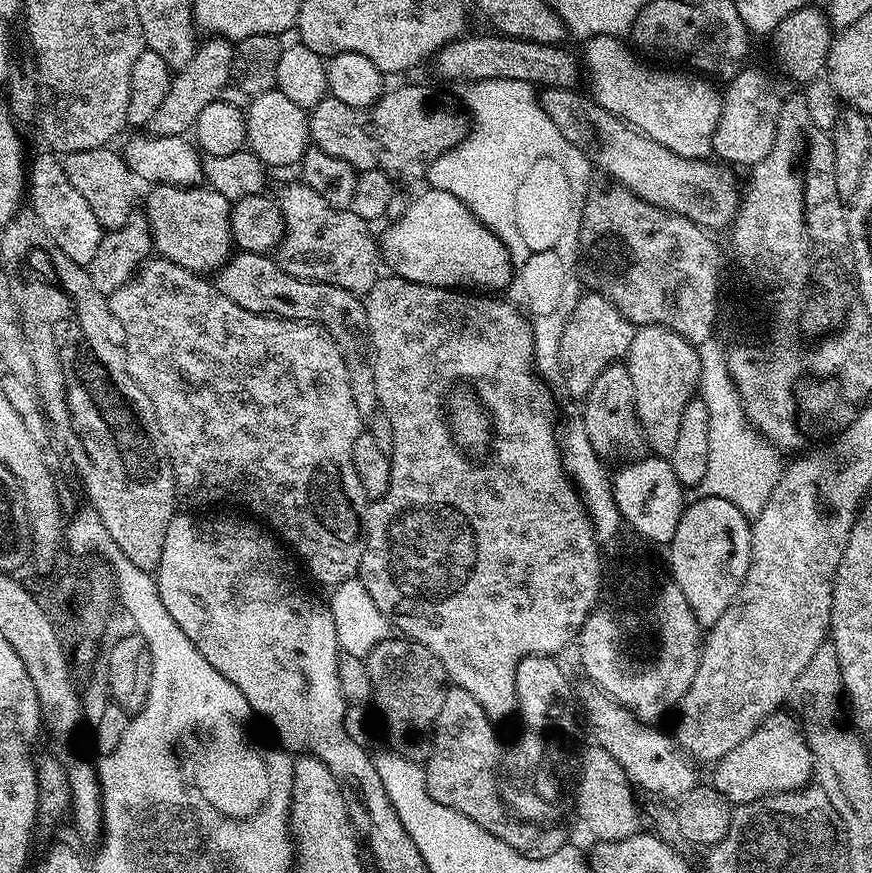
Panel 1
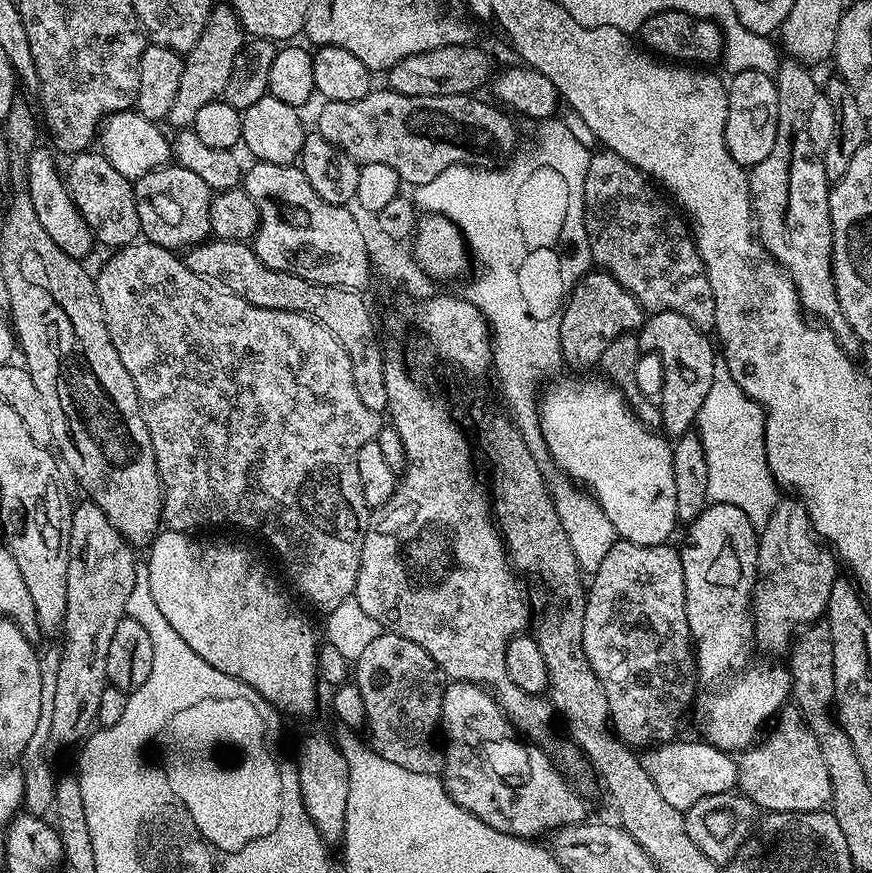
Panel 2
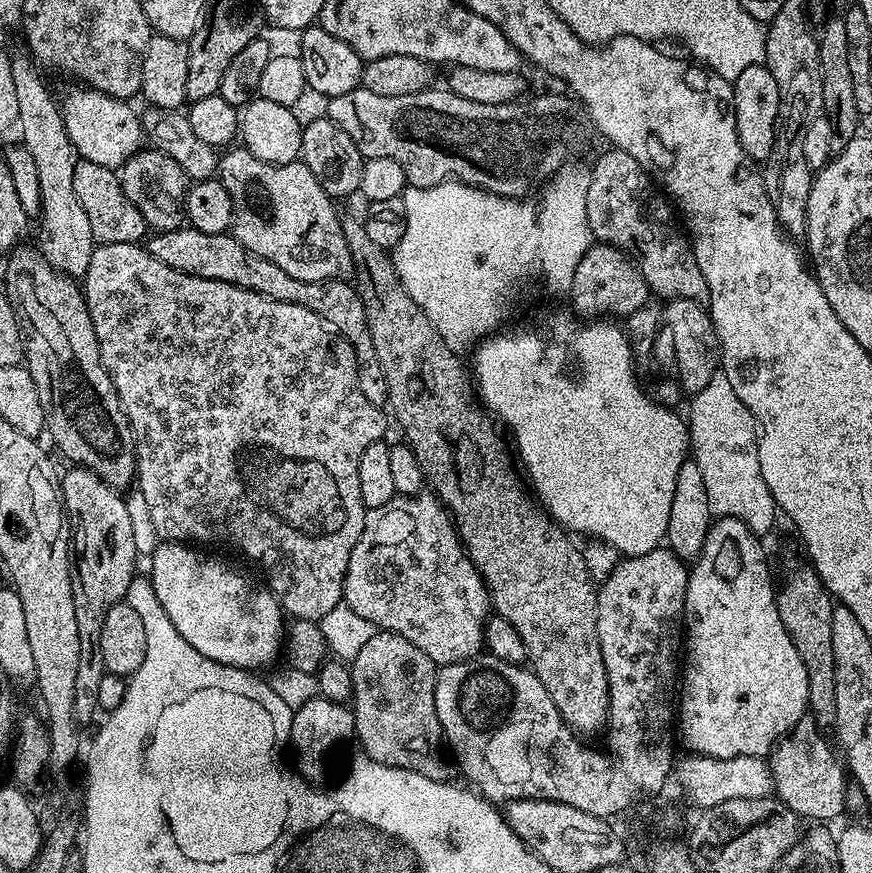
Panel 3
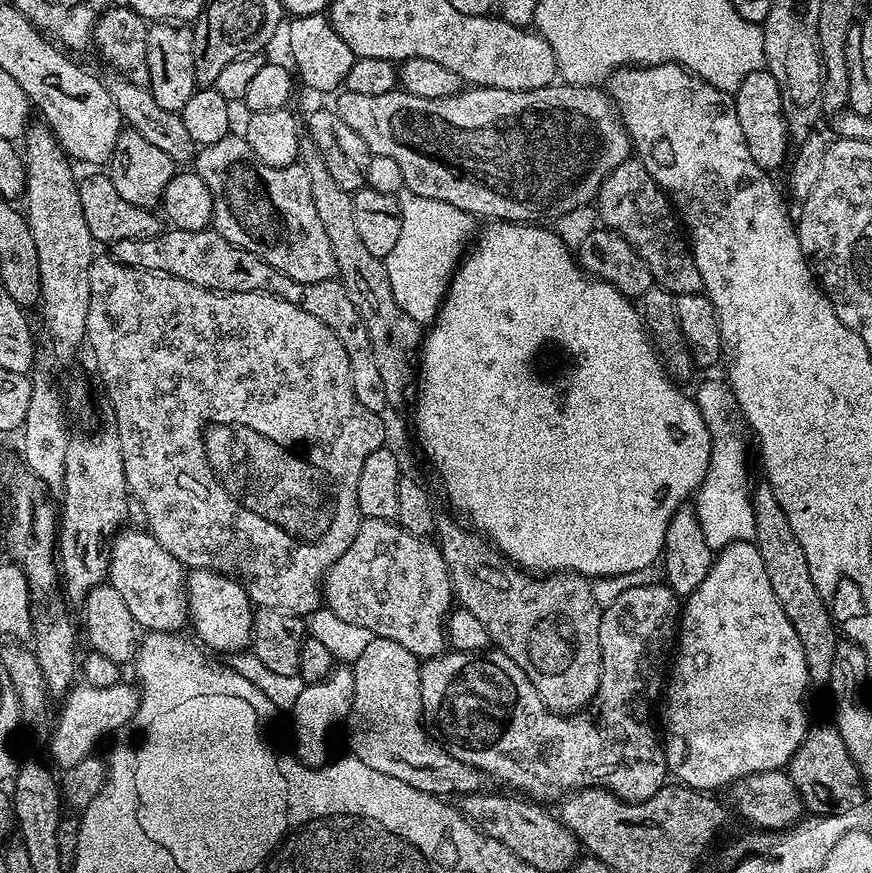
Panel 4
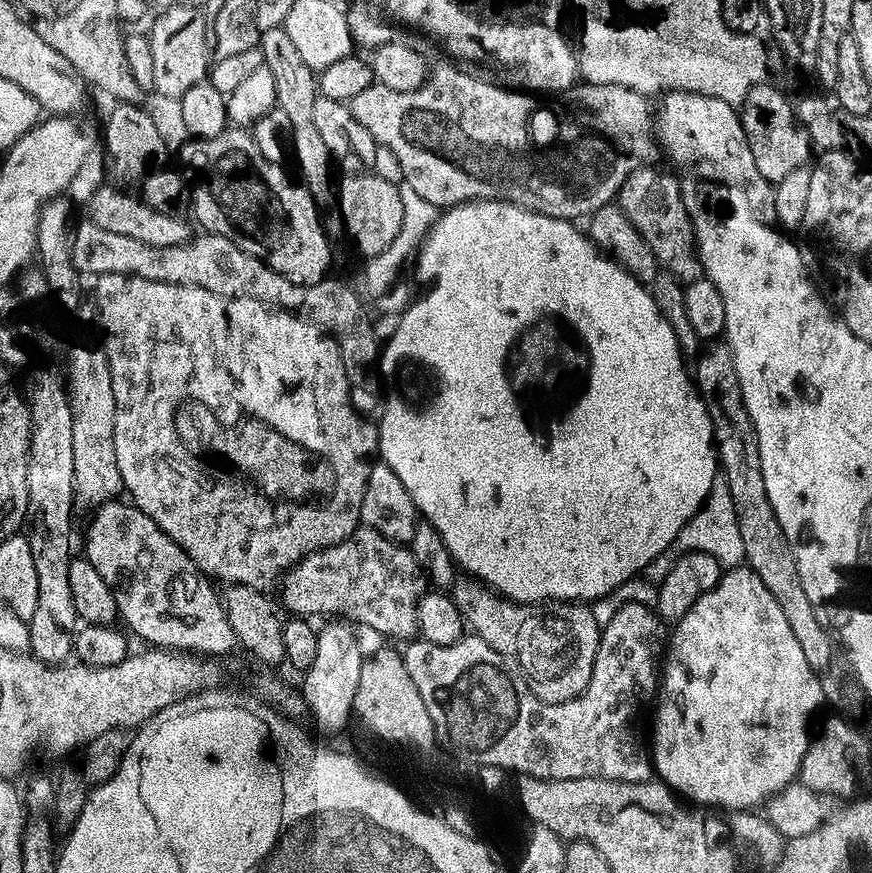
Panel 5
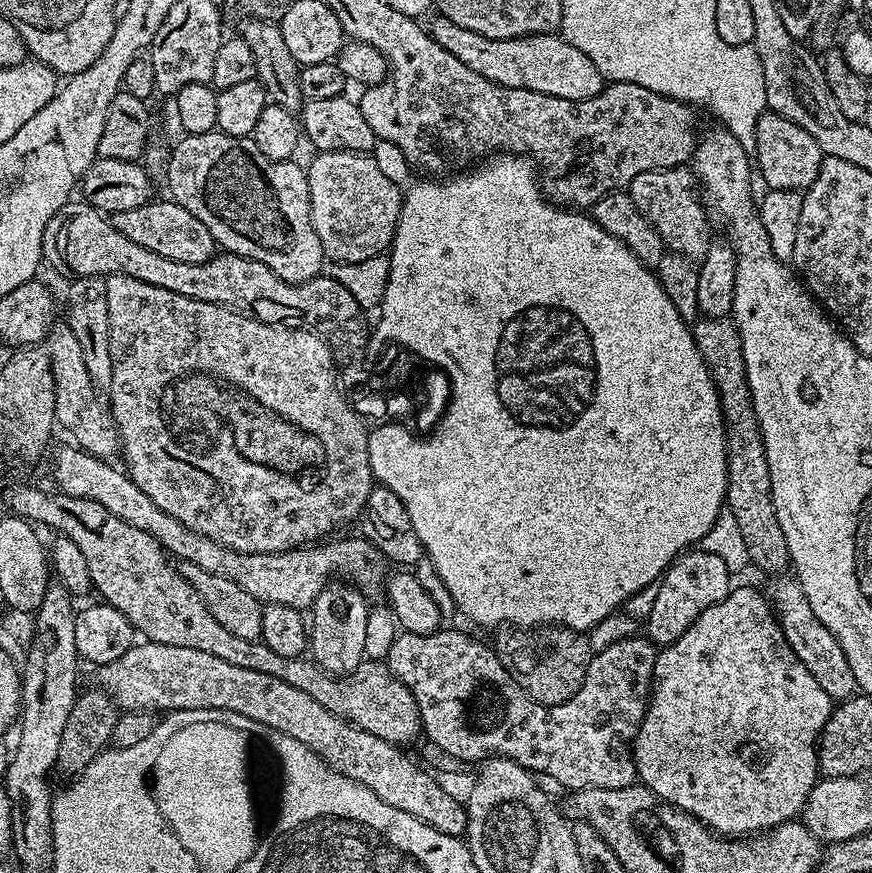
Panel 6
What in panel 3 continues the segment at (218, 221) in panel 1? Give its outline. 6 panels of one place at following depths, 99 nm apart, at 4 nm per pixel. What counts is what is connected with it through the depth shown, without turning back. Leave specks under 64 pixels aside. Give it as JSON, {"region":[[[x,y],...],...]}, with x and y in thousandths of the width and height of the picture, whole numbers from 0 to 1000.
{"region":[[[162,172],[155,174],[138,191],[135,200],[144,227],[149,227],[149,231],[154,231],[154,236],[158,236],[158,241],[165,253],[170,255],[171,262],[179,266],[194,266],[208,260],[208,229],[218,207],[213,195],[209,195],[209,190],[204,190],[204,186],[200,186],[200,181],[178,172]]]}

